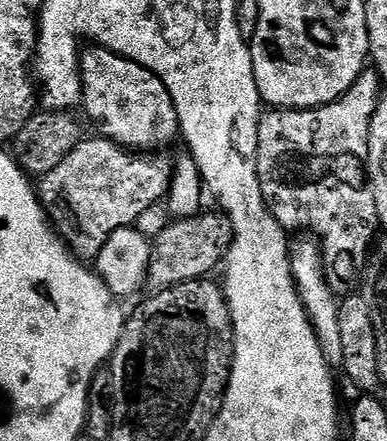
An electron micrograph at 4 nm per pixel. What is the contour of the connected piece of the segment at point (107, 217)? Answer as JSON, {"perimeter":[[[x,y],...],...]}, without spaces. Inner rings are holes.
{"perimeter":[[[104,138],[96,139],[82,139],[36,185],[49,223],[82,262],[96,261],[99,250],[103,250],[115,230],[134,227],[144,212],[166,199],[175,167],[174,161],[168,160],[165,154],[142,154],[120,148]]]}

